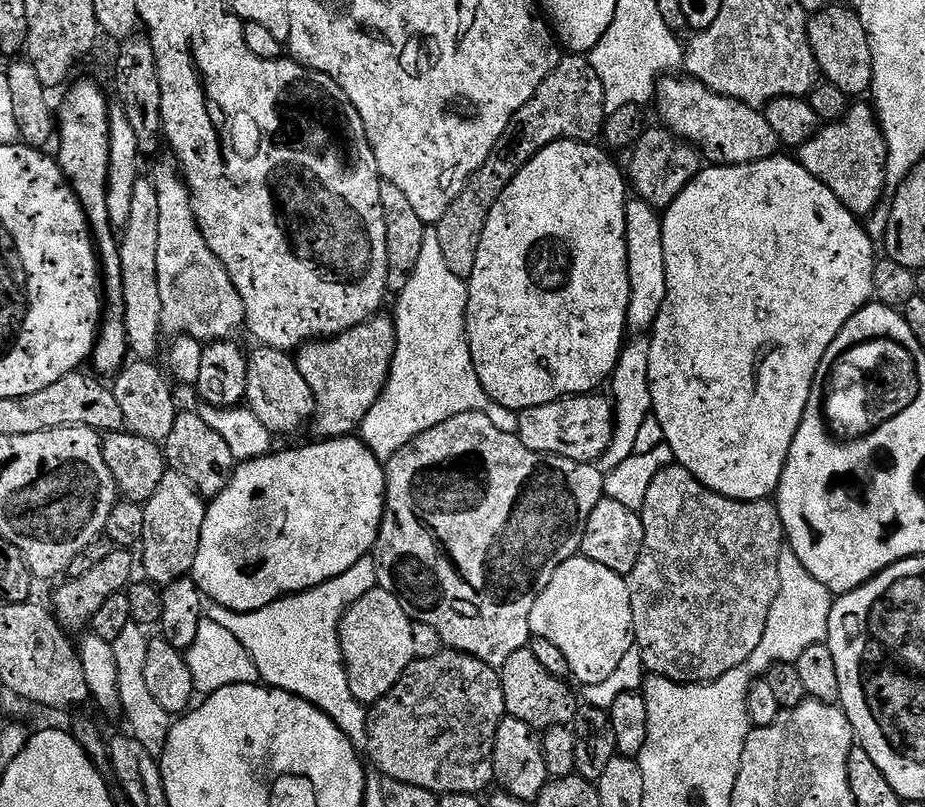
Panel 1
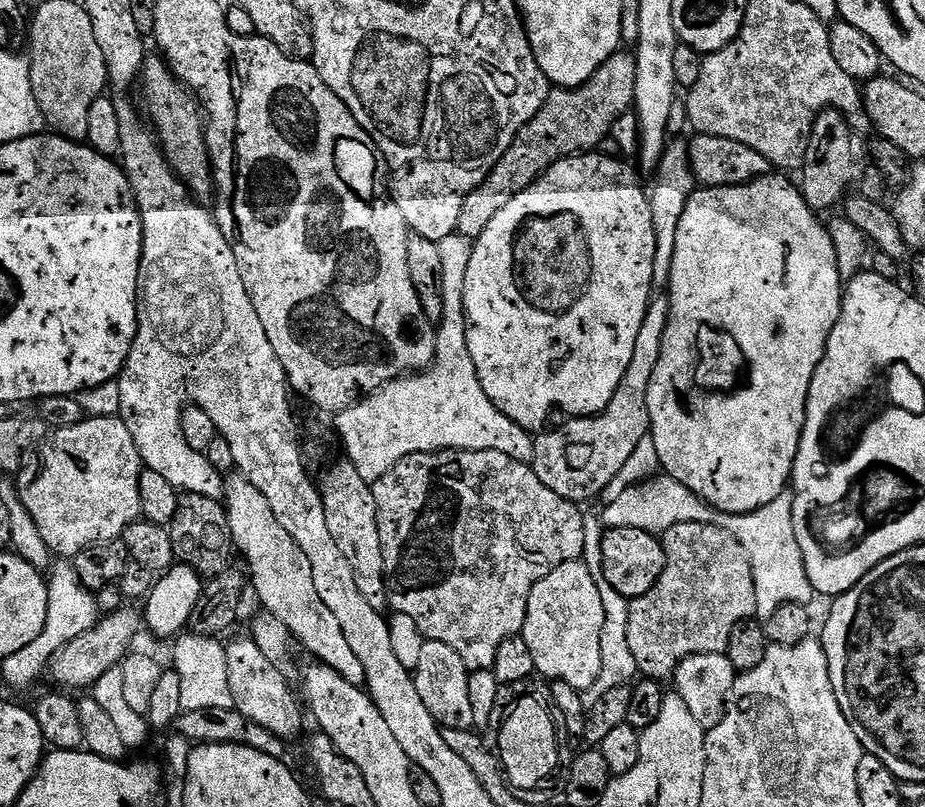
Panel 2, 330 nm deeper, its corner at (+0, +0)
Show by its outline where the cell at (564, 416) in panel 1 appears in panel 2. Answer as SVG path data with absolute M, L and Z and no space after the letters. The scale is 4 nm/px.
M653 295L648 301L646 318L642 318L642 330L638 333L629 369L604 412L596 416L567 419L557 430L548 428L533 437L530 461L532 469L559 497L579 504L597 499L600 492L606 490L610 482L614 482L618 470L630 462L633 454L641 451L643 444L640 443L649 439L652 427L648 409L650 385L656 374L658 354L662 354L666 324L671 320L667 295Z

